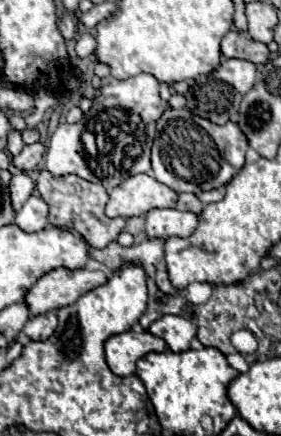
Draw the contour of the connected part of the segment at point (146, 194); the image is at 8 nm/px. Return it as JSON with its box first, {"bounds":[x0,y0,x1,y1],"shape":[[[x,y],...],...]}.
{"bounds":[107,175,177,217],"shape":[[[133,175],[109,193],[107,217],[137,217],[155,207],[175,207],[177,193],[149,175]]]}

